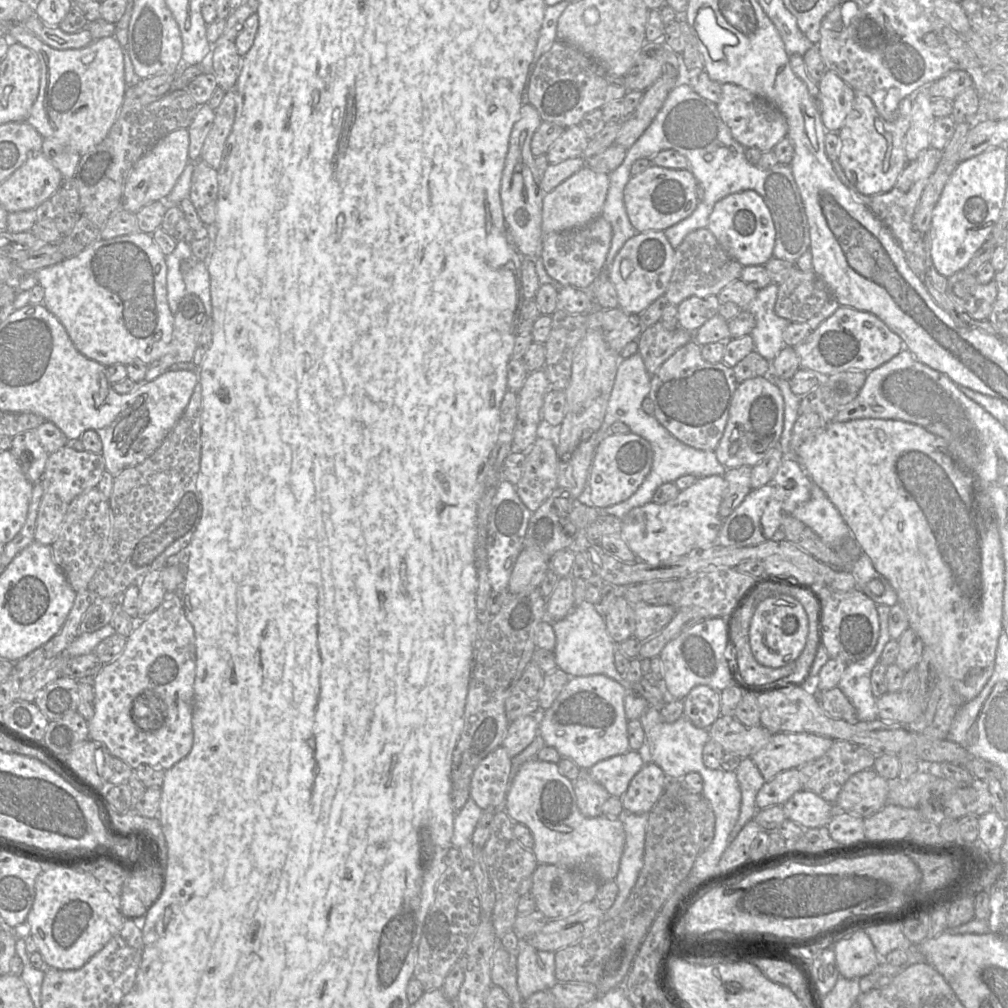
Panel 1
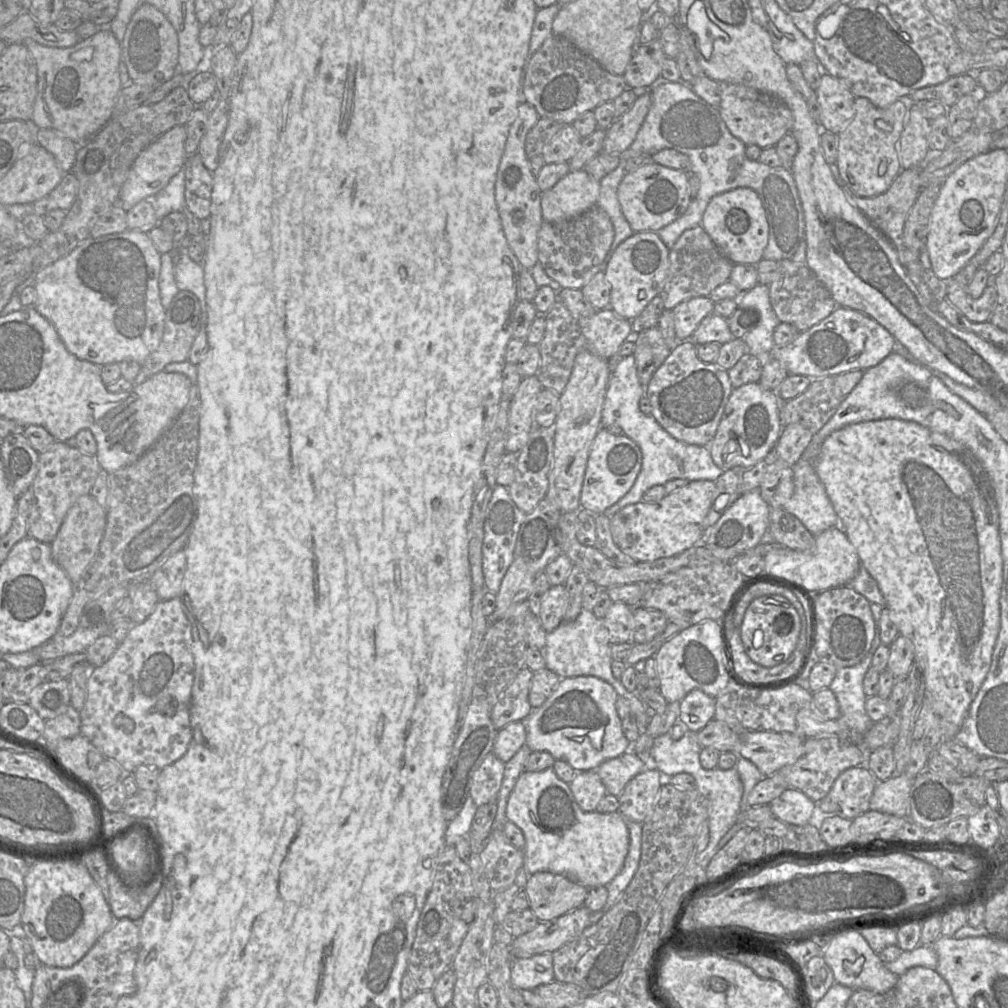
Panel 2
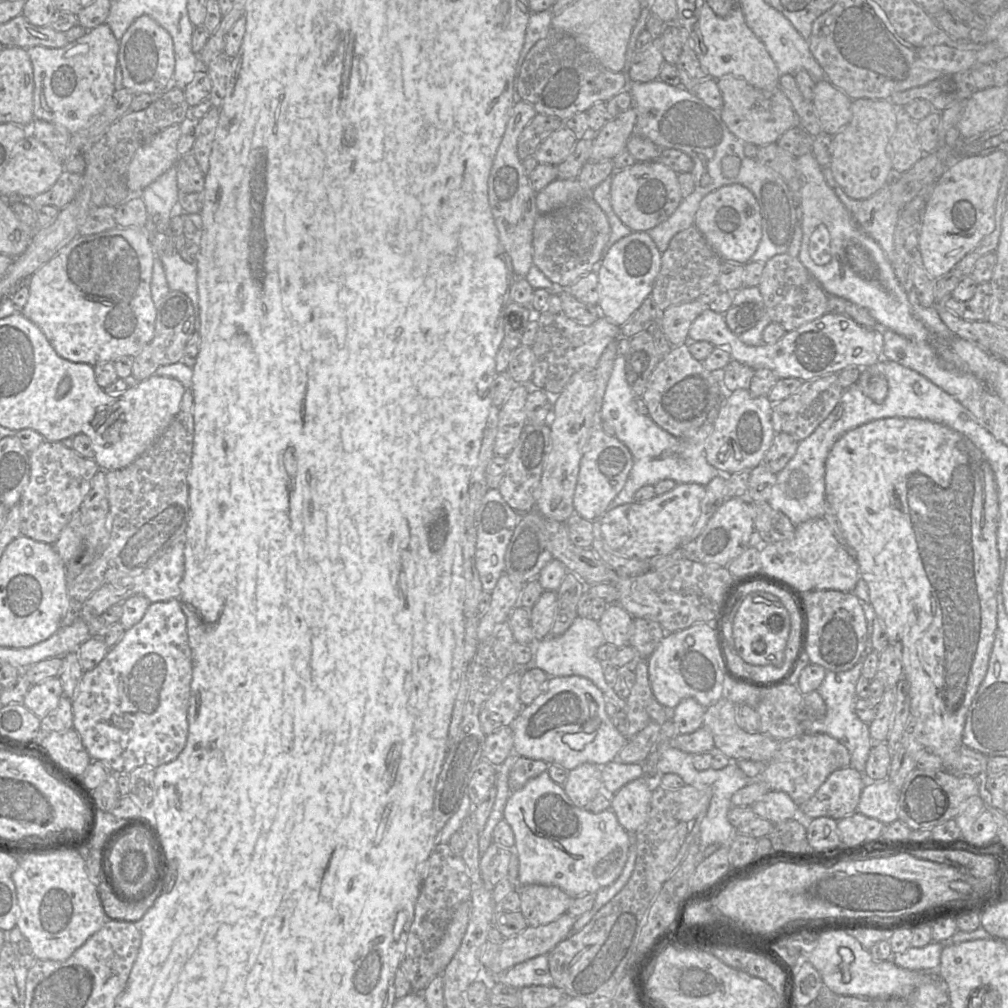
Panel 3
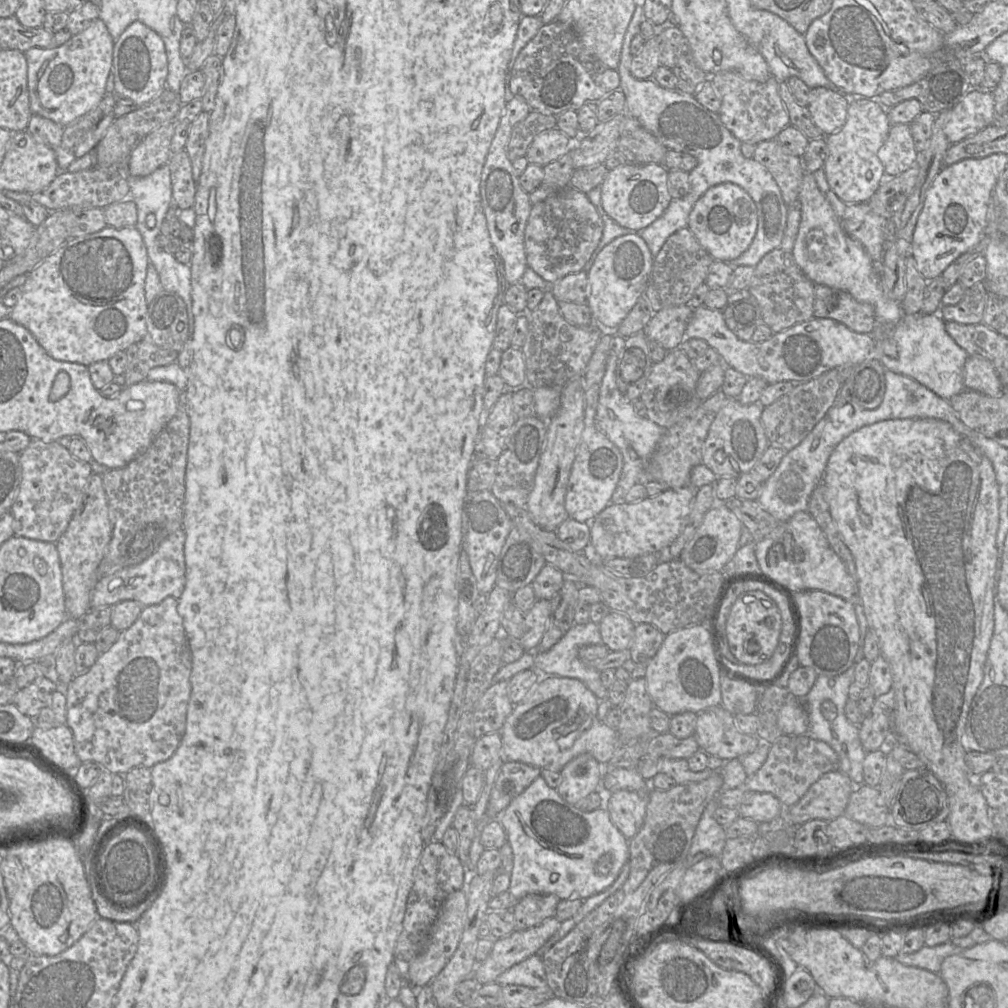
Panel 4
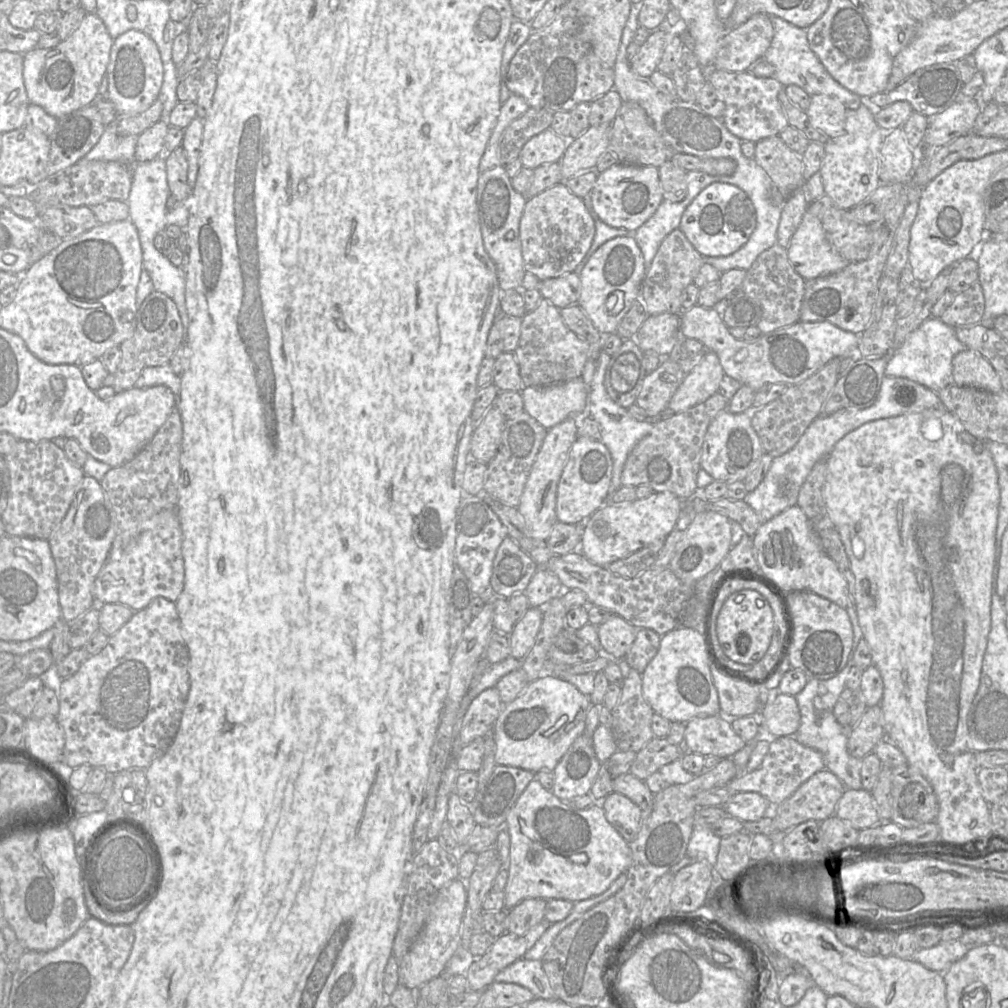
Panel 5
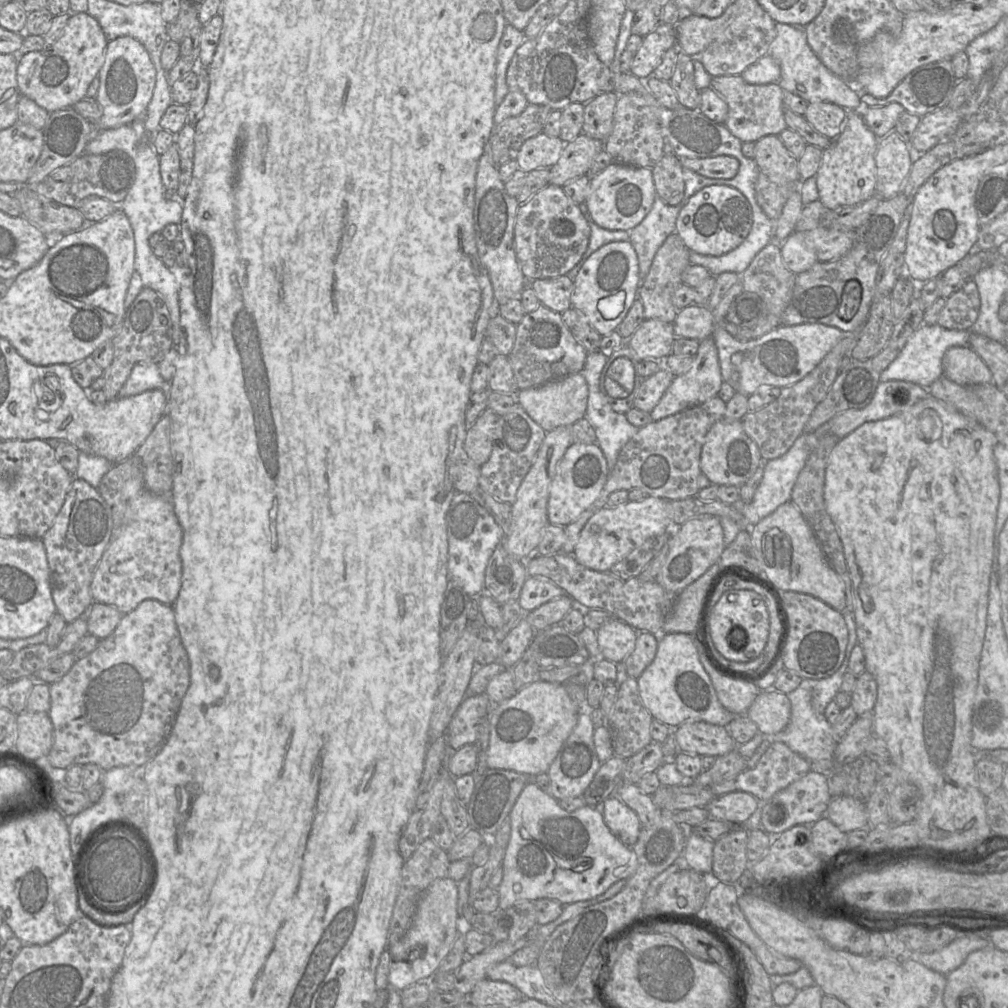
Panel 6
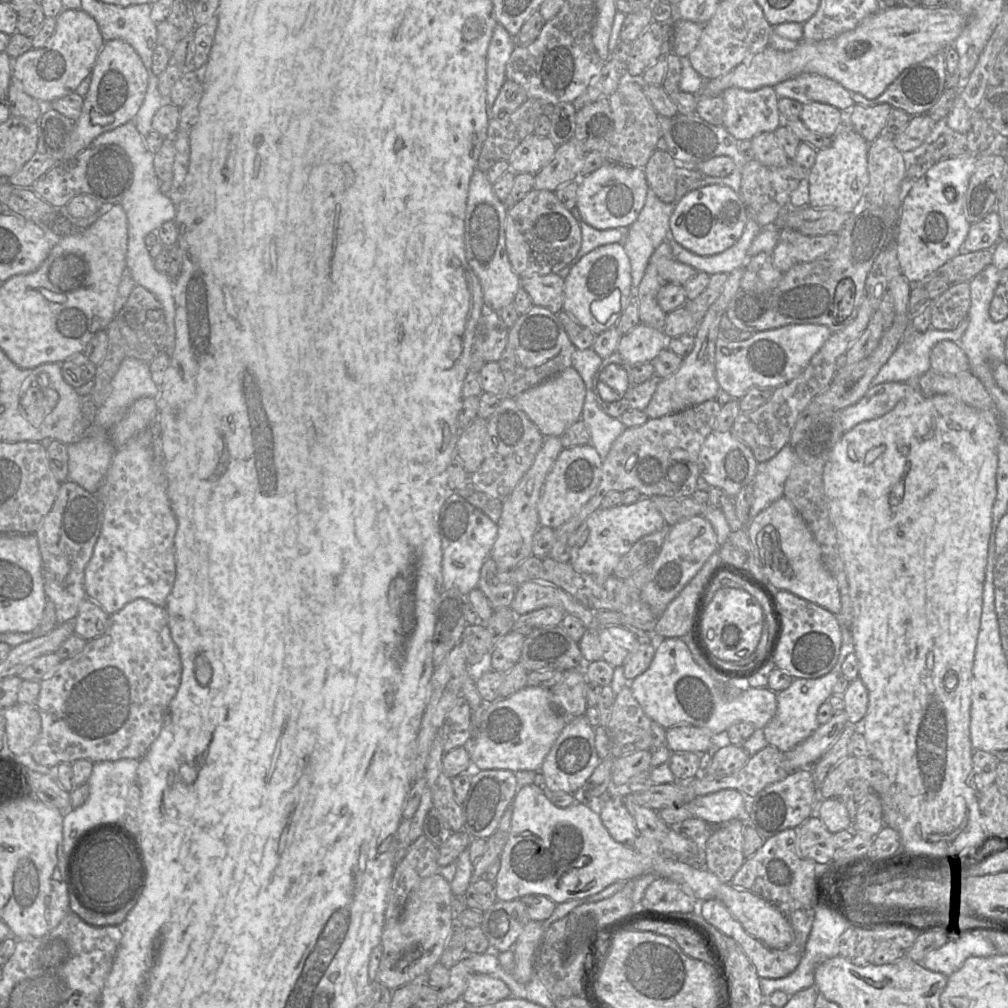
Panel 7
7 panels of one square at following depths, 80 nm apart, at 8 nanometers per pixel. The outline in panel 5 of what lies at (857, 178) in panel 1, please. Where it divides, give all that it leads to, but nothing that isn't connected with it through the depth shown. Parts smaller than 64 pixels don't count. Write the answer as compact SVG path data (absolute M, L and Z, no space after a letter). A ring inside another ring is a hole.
M864 104L856 109L846 108L843 132L825 142L825 155L819 170L825 194L838 208L856 206L879 186L879 151L884 134L886 132L877 125L874 113Z

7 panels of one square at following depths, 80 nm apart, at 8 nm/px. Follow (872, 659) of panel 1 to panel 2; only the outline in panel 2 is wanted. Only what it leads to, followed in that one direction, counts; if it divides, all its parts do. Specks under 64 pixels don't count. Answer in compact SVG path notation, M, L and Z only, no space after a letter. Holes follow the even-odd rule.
M870 603L870 608L874 619L875 632L869 651L856 665L838 668L835 678L828 687L838 701L840 716L837 721L859 734L864 734L874 723L865 710L867 696L863 691L863 680L871 667L874 652L881 645L879 621L885 606Z

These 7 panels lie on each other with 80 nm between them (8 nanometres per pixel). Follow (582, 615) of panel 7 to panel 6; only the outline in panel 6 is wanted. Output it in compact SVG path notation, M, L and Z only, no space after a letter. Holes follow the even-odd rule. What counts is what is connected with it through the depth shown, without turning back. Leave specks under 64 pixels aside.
M528 577L517 601L524 611L530 612L562 594L564 591L547 577Z

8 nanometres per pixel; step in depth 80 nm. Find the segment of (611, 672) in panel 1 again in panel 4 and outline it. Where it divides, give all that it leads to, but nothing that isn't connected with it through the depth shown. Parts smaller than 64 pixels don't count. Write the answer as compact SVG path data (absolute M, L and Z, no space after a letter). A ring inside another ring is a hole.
M592 621L585 624L574 624L549 650L534 653L534 666L532 669L535 669L541 675L556 675L578 679L583 682L599 700L608 699L608 689L604 687L601 682L600 672L581 661L578 656L578 651L582 646L598 644L602 644L599 624Z

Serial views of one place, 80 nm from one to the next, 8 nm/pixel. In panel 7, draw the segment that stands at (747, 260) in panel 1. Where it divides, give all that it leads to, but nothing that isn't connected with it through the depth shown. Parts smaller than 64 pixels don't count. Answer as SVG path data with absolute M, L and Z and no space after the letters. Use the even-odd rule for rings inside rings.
M708 185L687 193L676 205L670 217L671 237L697 255L714 255L740 239L747 221L747 210L738 193L727 186Z

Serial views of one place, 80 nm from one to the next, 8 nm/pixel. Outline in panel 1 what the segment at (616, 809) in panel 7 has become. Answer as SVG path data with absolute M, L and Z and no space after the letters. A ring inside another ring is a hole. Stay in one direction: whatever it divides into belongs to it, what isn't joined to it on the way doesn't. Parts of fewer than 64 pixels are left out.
M654 762L646 763L632 778L626 792L620 797L625 810L634 814L648 814L665 790L668 778Z

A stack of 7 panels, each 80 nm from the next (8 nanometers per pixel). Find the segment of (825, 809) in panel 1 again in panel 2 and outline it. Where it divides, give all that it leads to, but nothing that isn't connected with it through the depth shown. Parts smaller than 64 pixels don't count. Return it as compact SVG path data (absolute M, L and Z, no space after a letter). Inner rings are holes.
M787 788L768 805L774 817L789 825L814 824L819 829L816 803L797 789Z

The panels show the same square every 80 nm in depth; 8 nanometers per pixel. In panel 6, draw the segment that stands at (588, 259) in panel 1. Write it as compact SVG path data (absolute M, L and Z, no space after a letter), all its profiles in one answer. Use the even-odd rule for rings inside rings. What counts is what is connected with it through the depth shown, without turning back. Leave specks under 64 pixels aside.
M548 184L519 205L514 225L514 250L527 280L565 275L586 251L590 226L580 208L557 185Z

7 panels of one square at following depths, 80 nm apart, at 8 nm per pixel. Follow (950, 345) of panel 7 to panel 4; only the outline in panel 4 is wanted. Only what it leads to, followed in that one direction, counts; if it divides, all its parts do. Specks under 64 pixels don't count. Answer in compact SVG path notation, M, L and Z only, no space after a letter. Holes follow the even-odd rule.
M968 355L964 365L965 388L991 397L1001 396L1004 388L994 365L979 355Z

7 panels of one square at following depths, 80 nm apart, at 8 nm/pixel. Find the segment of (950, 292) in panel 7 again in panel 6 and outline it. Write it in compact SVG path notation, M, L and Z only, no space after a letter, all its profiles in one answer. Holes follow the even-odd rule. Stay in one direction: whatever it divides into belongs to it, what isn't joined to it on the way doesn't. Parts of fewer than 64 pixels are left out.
M973 279L968 280L961 289L946 298L937 324L947 329L969 330L978 318L980 295Z

